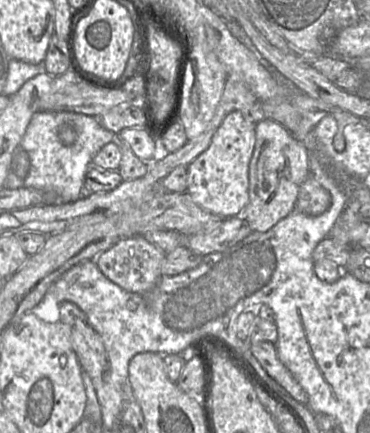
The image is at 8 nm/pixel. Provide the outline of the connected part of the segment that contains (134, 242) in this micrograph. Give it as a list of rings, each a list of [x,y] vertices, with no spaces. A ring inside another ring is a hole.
[[[143,235],[122,239],[95,260],[101,272],[122,289],[132,293],[146,293],[161,279],[161,267],[166,254]]]

